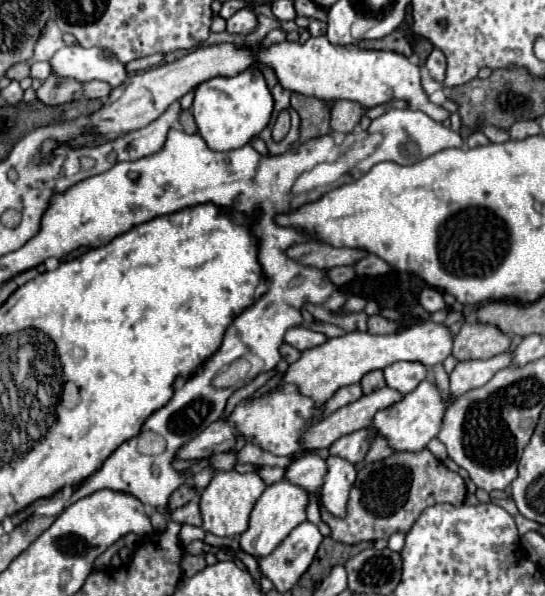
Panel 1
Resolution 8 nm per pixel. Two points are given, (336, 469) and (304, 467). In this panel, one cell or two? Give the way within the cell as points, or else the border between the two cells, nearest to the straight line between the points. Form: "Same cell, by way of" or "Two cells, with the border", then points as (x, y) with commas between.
Two cells, with the border (320, 491), (320, 487), (323, 485), (324, 473), (326, 473), (327, 471), (326, 461)

